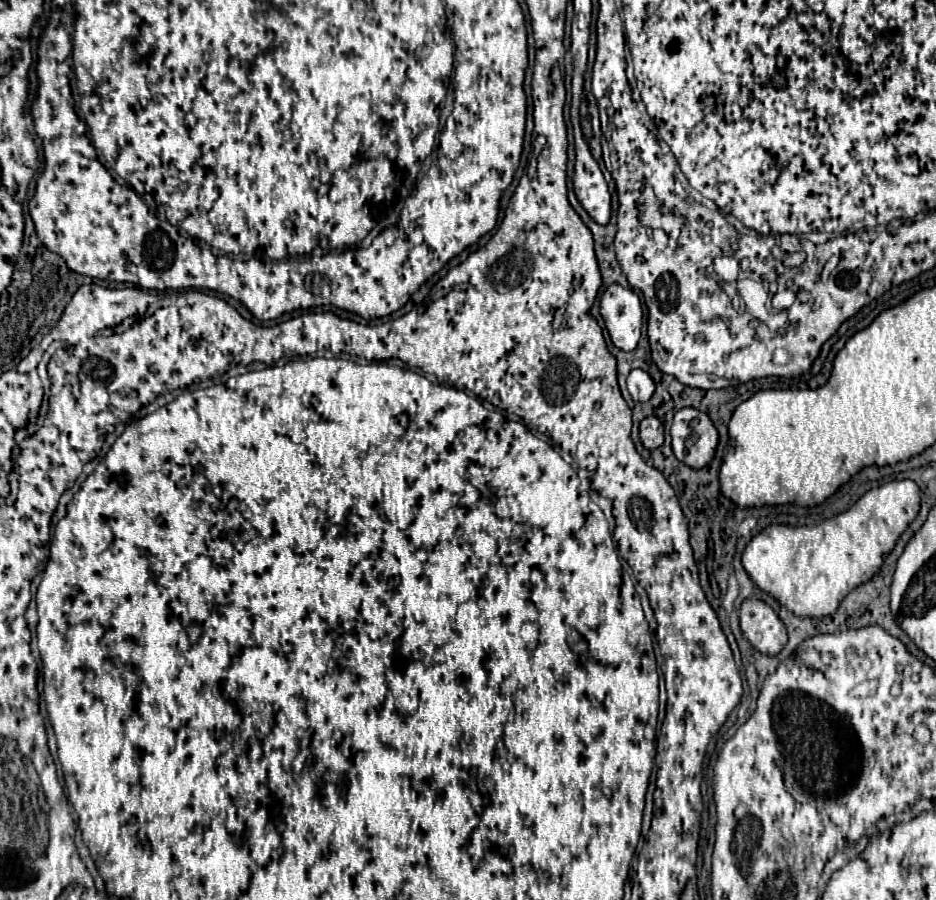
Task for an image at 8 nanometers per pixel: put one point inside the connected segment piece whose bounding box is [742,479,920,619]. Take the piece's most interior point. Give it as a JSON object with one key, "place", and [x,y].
{"place":[809,570]}

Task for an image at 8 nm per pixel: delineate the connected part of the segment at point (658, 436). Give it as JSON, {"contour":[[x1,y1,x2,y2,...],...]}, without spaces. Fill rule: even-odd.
{"contour":[[646,417,640,423,640,439,646,449,658,449,664,443,664,427,658,417]]}

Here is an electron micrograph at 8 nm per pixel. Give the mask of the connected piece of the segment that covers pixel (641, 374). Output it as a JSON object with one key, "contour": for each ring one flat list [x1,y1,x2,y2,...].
{"contour":[[634,369,628,375,628,391,630,391,634,401,644,403,644,401,648,401,654,395,654,381,652,381,652,377,646,371]]}

